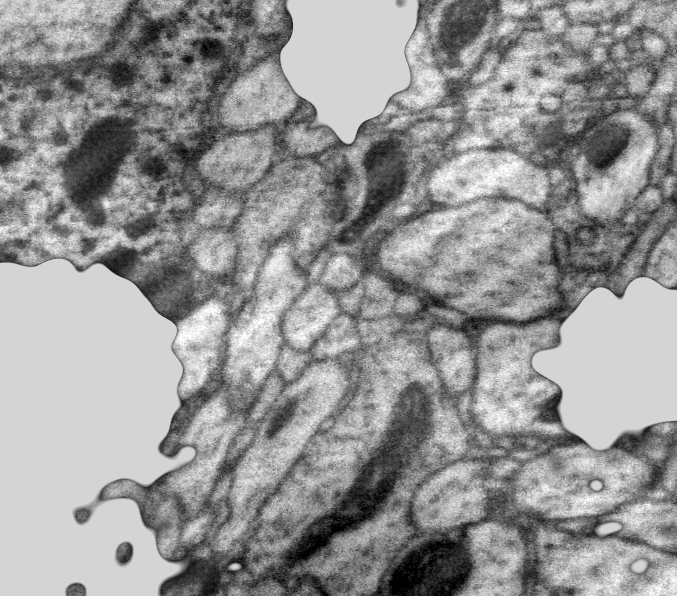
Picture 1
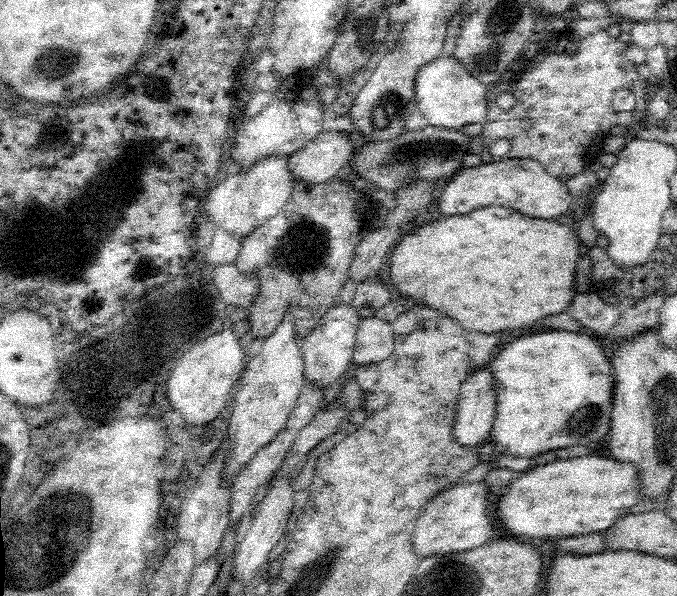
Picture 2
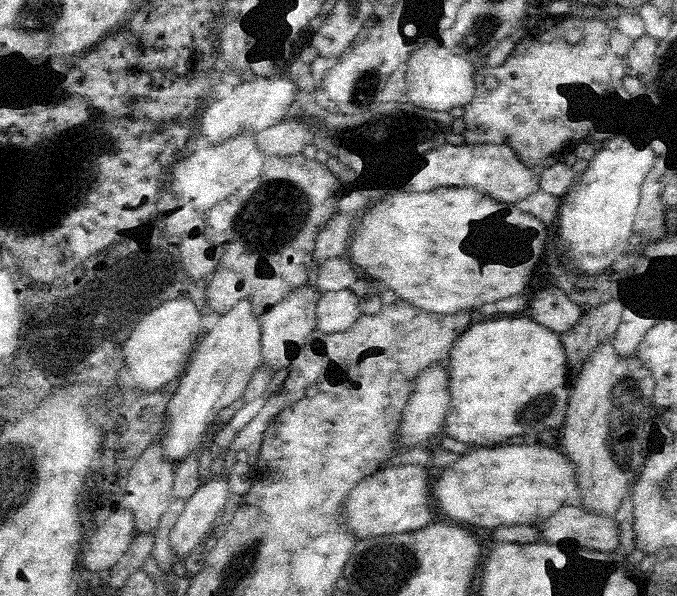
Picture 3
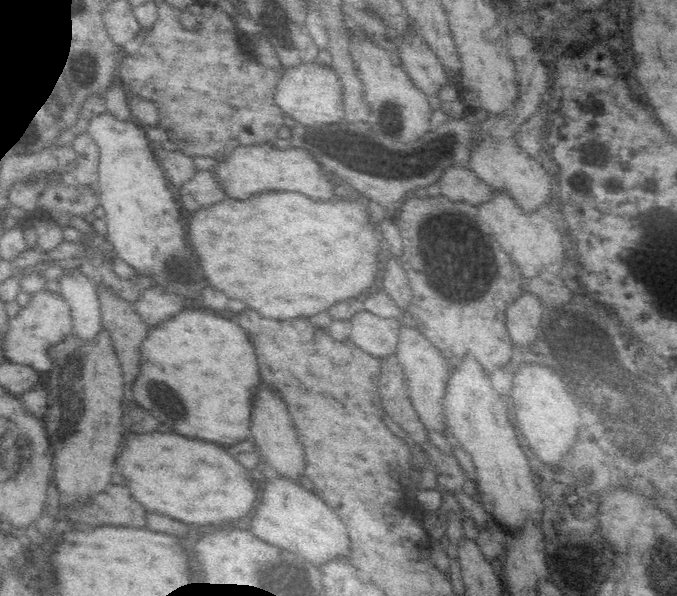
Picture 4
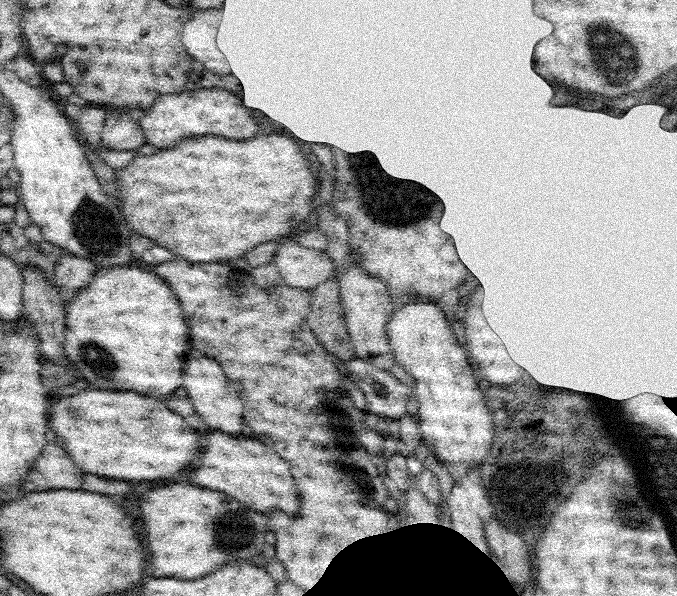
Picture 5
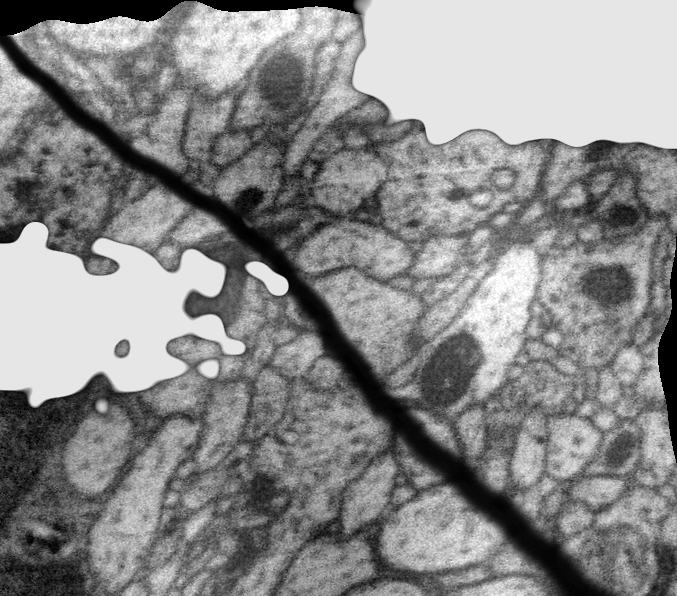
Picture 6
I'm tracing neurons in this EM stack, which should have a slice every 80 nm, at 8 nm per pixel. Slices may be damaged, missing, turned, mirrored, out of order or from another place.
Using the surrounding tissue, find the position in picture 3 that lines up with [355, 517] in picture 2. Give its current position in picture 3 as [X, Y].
[306, 487]

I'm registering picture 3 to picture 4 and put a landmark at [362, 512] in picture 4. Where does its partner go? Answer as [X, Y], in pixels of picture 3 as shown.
[314, 486]

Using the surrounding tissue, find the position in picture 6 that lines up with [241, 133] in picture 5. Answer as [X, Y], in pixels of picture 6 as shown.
[317, 267]

